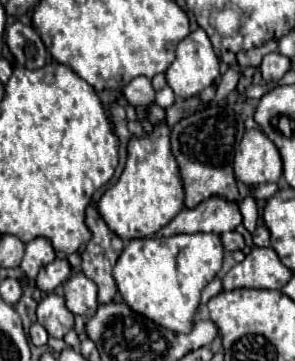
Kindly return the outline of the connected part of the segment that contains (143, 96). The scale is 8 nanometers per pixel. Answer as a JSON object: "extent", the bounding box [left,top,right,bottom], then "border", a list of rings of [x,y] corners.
{"extent":[124,78,154,116],"border":[[[134,78],[126,88],[124,88],[124,96],[126,100],[136,108],[136,112],[140,116],[144,116],[146,106],[154,100],[154,88],[150,84],[148,78]]]}

